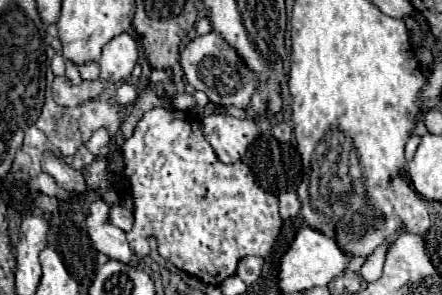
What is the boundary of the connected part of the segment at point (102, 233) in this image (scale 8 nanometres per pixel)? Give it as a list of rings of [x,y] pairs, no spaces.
[[[91,204],[85,216],[85,230],[93,242],[93,246],[107,254],[113,260],[137,266],[139,258],[129,248],[125,232],[109,222],[109,206],[107,204]]]

